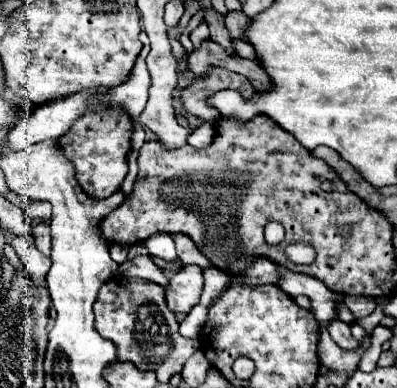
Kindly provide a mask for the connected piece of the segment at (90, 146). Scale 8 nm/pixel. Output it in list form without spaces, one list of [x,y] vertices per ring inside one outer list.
[[[94,108],[76,120],[72,130],[58,142],[76,168],[76,180],[82,190],[92,198],[106,198],[114,194],[126,176],[126,152],[130,150],[132,122],[122,110],[116,108]]]

